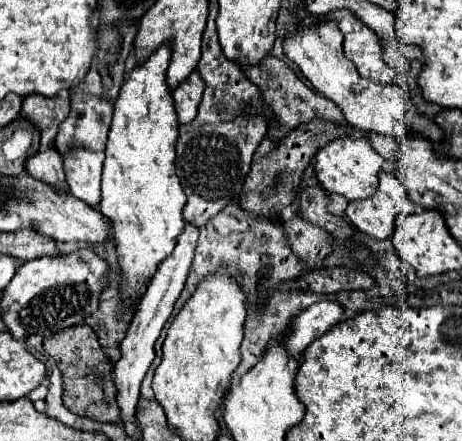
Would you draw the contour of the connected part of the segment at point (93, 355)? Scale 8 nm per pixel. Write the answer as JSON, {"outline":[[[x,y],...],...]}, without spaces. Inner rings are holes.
{"outline":[[[71,326],[43,340],[45,352],[57,362],[63,378],[63,404],[77,416],[99,420],[99,422],[121,422],[117,400],[115,400],[115,384],[111,378],[113,364],[103,354],[97,334],[87,326]]]}

